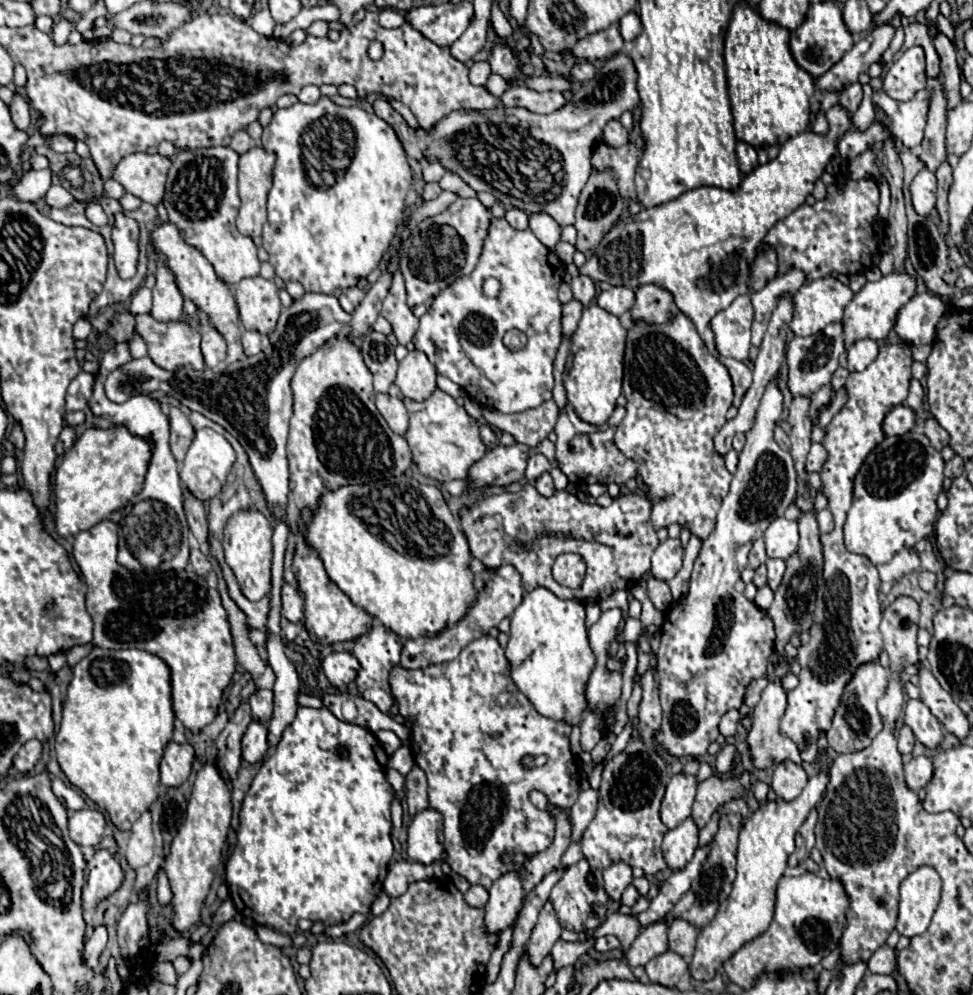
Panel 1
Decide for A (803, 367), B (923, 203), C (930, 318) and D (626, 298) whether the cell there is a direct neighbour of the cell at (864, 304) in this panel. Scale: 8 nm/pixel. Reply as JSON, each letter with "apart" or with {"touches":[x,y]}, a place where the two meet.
{"A":{"touches":[841,336]},"B":"apart","C":{"touches":[900,309]},"D":"apart"}

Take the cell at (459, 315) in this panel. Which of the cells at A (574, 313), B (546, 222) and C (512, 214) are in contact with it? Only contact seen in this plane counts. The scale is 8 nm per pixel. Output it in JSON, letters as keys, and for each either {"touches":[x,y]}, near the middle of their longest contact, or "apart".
{"A":{"touches":[561,318]},"B":{"touches":[539,239]},"C":{"touches":[514,227]}}

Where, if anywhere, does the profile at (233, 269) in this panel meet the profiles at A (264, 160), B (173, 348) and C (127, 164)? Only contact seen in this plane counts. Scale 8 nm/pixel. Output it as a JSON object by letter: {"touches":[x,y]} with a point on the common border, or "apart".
{"A":{"touches":[240,203]},"B":"apart","C":{"touches":[166,179]}}

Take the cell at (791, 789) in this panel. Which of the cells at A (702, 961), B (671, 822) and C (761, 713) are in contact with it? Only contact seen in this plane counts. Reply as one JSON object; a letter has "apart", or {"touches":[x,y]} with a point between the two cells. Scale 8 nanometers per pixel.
{"A":{"touches":[795,798]},"B":"apart","C":{"touches":[786,761]}}

